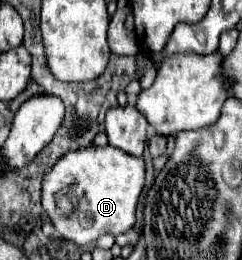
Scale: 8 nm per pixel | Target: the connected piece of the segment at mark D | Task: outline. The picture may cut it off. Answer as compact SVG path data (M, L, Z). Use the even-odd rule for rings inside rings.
M89 146L65 154L43 178L43 208L55 230L75 244L93 244L103 234L125 234L135 224L139 196L145 186L145 164L141 156L131 156L113 146ZM69 188L79 190L79 206L73 214L57 214L57 198Z

